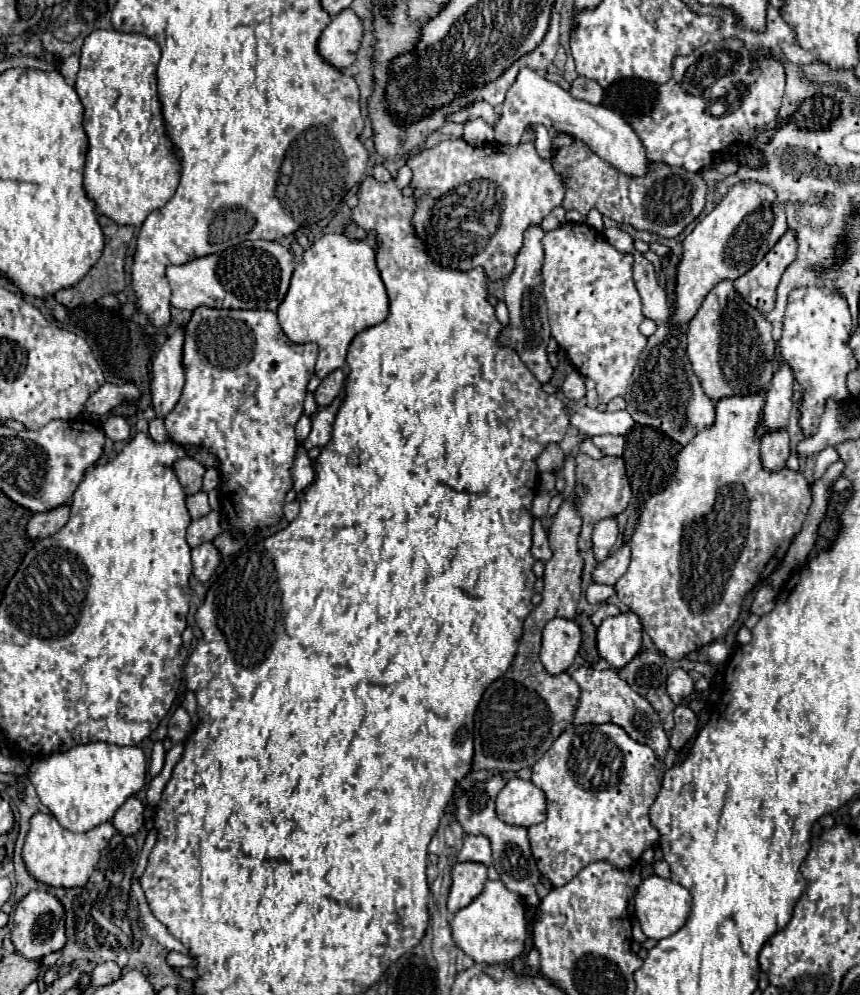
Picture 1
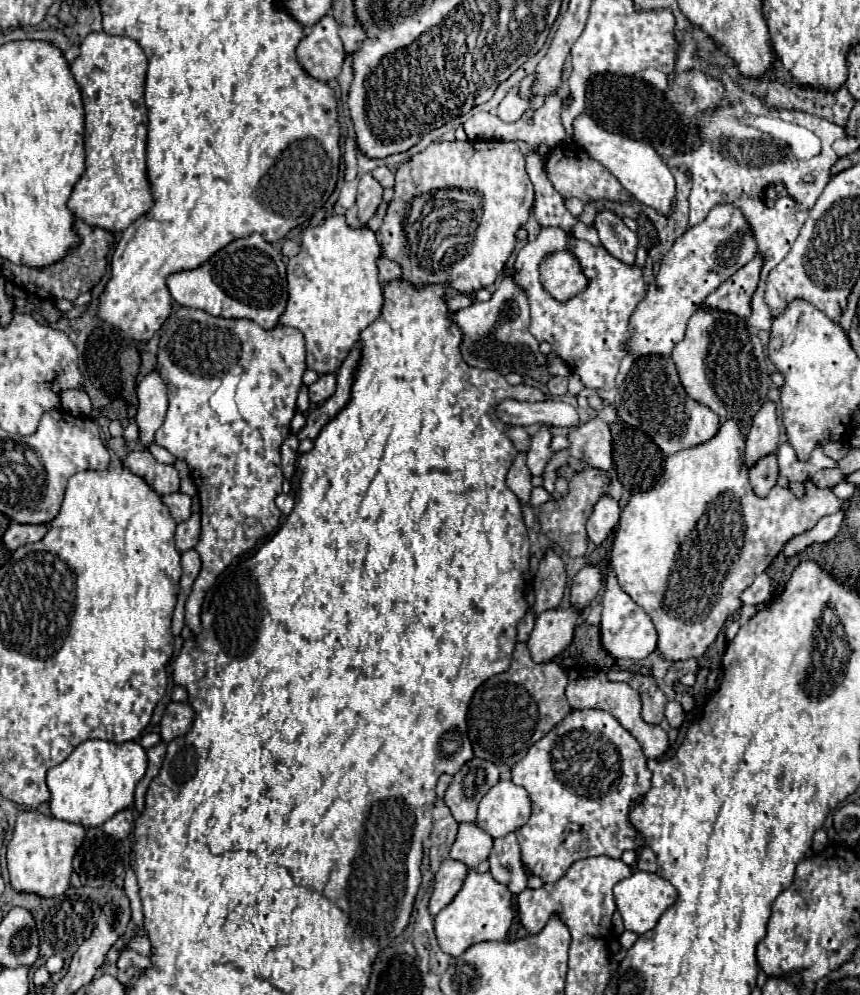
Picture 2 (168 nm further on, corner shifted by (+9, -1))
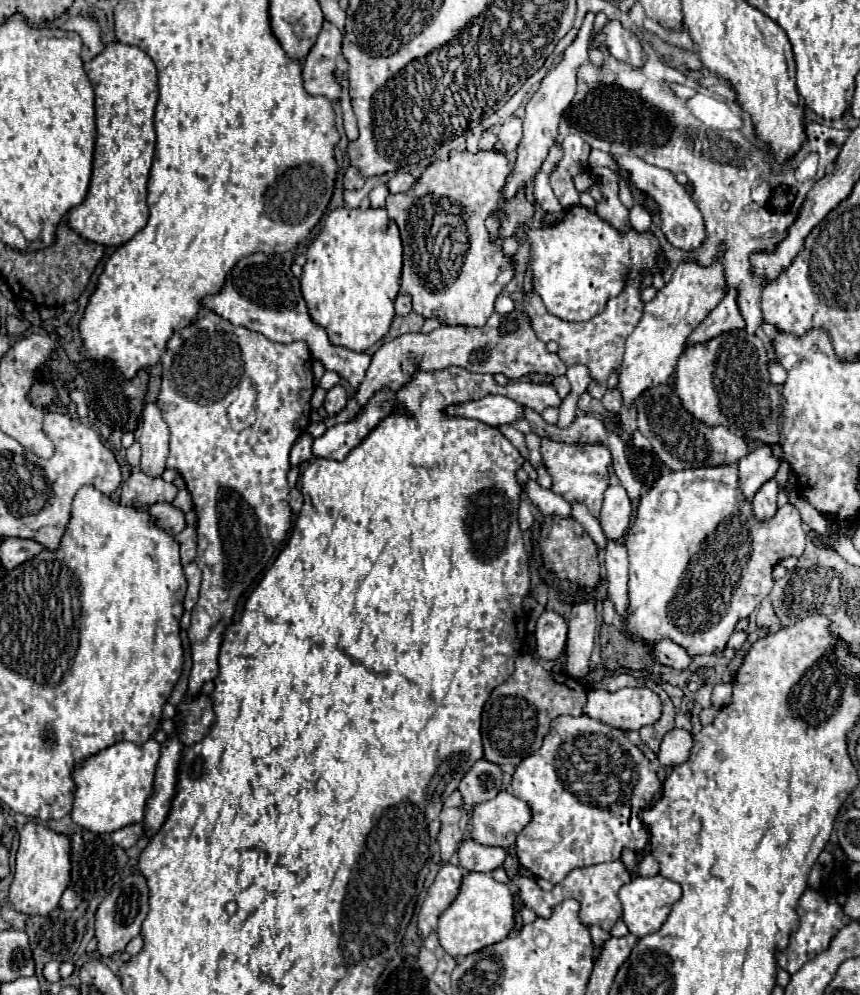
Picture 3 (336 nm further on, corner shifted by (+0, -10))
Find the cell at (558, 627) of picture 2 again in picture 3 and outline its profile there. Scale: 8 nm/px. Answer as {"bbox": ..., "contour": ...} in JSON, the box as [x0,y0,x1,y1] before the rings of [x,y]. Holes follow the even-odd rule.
{"bbox":[536,611,568,659],"contour":[[[544,611],[536,623],[536,653],[540,659],[558,659],[566,647],[568,625],[562,615]]]}

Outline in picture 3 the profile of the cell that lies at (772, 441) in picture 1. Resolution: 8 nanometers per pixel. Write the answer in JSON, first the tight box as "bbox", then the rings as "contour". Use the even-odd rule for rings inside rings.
{"bbox":[752,479,778,523],"contour":[[[770,479],[760,487],[756,497],[752,499],[752,513],[760,523],[770,521],[776,515],[776,497],[778,497],[778,483],[776,479]]]}

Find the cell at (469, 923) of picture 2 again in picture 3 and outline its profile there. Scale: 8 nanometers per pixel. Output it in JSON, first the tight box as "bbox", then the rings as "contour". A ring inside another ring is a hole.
{"bbox":[436,871,514,959],"contour":[[[470,871],[462,879],[458,897],[440,915],[436,933],[444,951],[450,953],[454,959],[458,959],[482,947],[502,941],[504,937],[508,937],[512,925],[514,925],[514,903],[508,885],[494,881],[490,873]]]}

